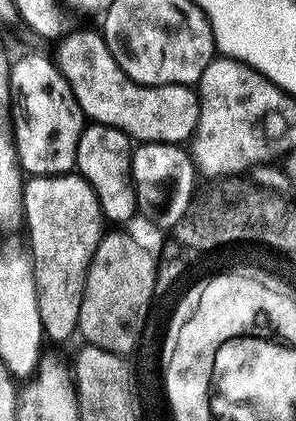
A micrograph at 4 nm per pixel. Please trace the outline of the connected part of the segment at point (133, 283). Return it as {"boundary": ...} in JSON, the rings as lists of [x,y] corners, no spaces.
{"boundary":[[[112,229],[112,232],[101,234],[98,245],[94,249],[94,257],[88,266],[84,292],[82,293],[82,309],[78,313],[78,335],[84,338],[85,344],[101,347],[121,357],[136,347],[144,334],[144,322],[147,321],[152,306],[152,294],[158,291],[156,285],[157,256],[151,255],[132,235],[127,235],[124,229]]]}

